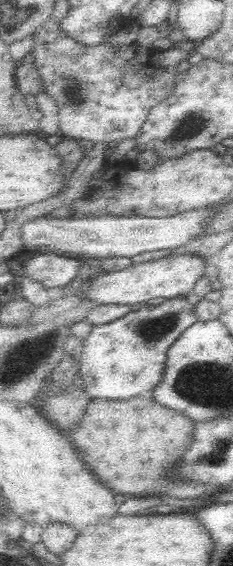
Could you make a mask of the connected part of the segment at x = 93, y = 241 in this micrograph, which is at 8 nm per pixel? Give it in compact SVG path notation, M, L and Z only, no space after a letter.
M201 208L164 218L89 215L89 217L70 216L59 219L59 217L39 215L39 217L31 217L25 223L21 223L19 234L21 234L22 247L31 249L33 254L51 252L63 257L101 260L107 257L132 258L135 255L149 253L149 251L185 245L187 241L197 238L197 233L201 233L207 217L215 211L217 208Z

